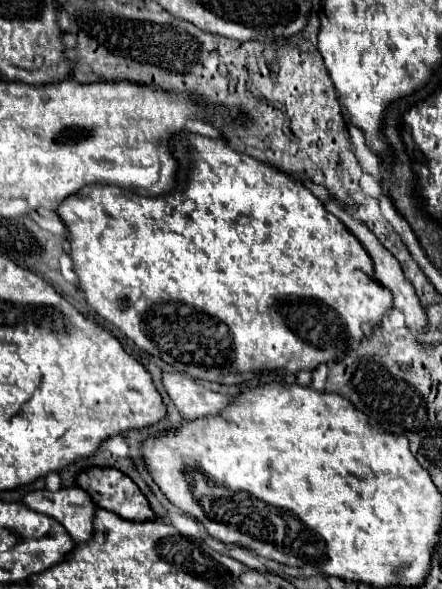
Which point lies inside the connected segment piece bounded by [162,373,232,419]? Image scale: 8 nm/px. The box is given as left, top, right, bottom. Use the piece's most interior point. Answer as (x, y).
(194, 401)

